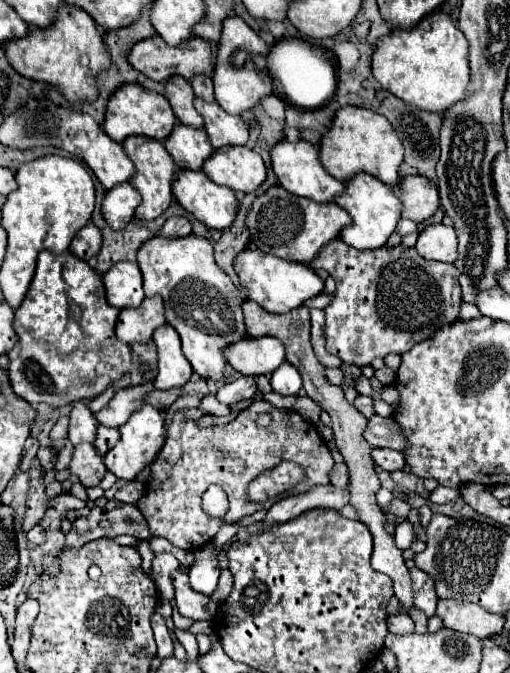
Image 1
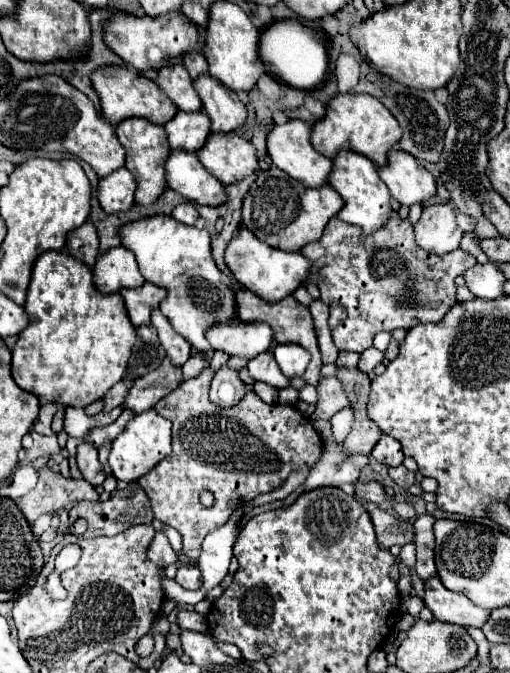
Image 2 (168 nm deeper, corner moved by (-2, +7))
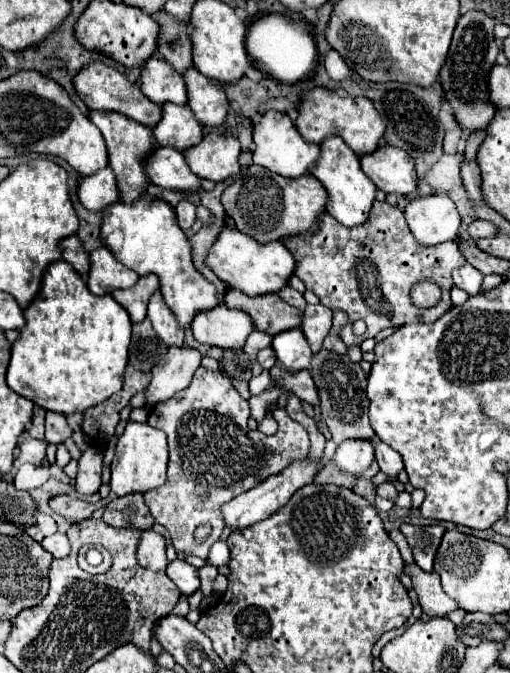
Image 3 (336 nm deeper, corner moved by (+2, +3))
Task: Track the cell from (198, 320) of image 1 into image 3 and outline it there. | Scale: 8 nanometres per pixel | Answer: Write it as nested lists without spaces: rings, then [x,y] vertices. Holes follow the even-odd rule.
[[[140,197],[132,205],[120,201],[116,205],[110,205],[110,209],[104,209],[100,237],[118,261],[134,269],[138,275],[158,275],[164,303],[176,315],[180,329],[186,331],[196,313],[210,311],[218,305],[216,287],[194,267],[192,243],[180,229],[174,215],[174,207],[170,207],[166,201]]]

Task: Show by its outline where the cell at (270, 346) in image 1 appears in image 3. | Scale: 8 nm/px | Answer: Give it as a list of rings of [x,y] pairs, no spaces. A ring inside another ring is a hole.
[[[218,305],[216,309],[198,313],[192,321],[192,331],[198,343],[222,349],[242,349],[248,335],[254,331],[254,325],[248,313]]]

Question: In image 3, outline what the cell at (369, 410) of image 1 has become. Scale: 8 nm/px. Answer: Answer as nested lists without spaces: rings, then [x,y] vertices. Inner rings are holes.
[[[274,365],[270,369],[270,373],[272,373],[274,379],[278,379],[278,387],[294,393],[300,401],[306,401],[306,403],[318,407],[318,403],[320,403],[318,389],[316,389],[316,385],[314,385],[314,381],[312,381],[308,371],[288,375],[288,373],[284,373],[284,369],[280,365]]]

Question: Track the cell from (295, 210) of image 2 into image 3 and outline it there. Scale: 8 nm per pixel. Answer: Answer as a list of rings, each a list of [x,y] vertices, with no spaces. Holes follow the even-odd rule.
[[[250,165],[248,175],[240,181],[236,179],[222,195],[222,205],[228,217],[234,219],[238,231],[250,235],[258,243],[266,245],[270,241],[282,241],[284,237],[310,235],[318,225],[320,215],[326,213],[328,195],[320,181],[312,175],[302,175],[298,179],[284,179],[270,173],[264,167]]]

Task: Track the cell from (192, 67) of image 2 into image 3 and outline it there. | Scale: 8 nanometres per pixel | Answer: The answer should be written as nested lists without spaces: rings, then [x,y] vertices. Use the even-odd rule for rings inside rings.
[[[158,11],[154,15],[154,19],[162,27],[162,31],[160,31],[160,43],[158,43],[160,55],[180,75],[184,75],[186,69],[194,67],[194,61],[192,61],[192,43],[190,43],[190,35],[186,31],[186,25],[178,23],[172,17],[168,17],[164,11]]]

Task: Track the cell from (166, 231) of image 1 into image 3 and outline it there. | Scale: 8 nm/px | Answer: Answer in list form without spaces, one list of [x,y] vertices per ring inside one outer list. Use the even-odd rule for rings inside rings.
[[[180,201],[176,207],[174,207],[174,211],[176,211],[176,217],[178,217],[178,225],[184,229],[184,231],[188,231],[190,227],[192,227],[192,223],[194,223],[194,219],[196,219],[196,207],[192,205],[192,203],[188,203],[188,201]]]

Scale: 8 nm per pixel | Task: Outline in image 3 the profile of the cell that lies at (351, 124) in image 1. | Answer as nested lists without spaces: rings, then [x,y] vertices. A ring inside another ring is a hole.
[[[318,87],[318,89],[308,91],[304,101],[300,103],[296,129],[300,131],[302,137],[306,137],[308,143],[316,143],[316,145],[320,145],[330,135],[338,135],[348,143],[348,147],[352,151],[356,151],[362,157],[362,155],[368,155],[378,149],[378,143],[384,137],[386,125],[370,99],[366,99],[366,97],[340,97],[332,89]]]

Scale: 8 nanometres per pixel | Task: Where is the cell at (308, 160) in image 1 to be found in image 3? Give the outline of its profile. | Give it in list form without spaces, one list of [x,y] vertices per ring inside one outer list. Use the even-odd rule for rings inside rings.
[[[266,111],[262,121],[258,125],[254,125],[254,163],[262,165],[282,177],[300,177],[300,175],[308,175],[310,169],[316,165],[320,149],[314,143],[306,143],[298,129],[294,127],[292,119],[286,113],[278,113],[278,111]]]

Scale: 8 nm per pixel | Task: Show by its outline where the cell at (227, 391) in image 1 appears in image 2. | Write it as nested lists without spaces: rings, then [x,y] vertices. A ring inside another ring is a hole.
[[[264,351],[264,353],[260,353],[260,357],[250,359],[250,375],[256,381],[264,381],[264,383],[278,387],[278,389],[288,387],[288,379],[280,373],[272,351]]]

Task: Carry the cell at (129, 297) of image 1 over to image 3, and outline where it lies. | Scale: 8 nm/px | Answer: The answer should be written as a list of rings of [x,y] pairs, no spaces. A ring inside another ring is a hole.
[[[108,247],[96,249],[90,253],[90,275],[88,289],[94,295],[108,295],[114,289],[128,289],[138,281],[138,273],[124,267]]]

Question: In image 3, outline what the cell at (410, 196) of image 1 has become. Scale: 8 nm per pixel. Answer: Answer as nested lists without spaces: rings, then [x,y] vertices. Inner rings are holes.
[[[382,145],[374,153],[364,155],[360,159],[362,171],[370,177],[370,181],[384,193],[396,193],[398,197],[414,195],[418,189],[414,161],[406,151]]]

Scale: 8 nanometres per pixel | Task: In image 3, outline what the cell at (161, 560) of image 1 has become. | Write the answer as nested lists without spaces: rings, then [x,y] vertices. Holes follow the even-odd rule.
[[[146,529],[142,533],[142,539],[138,543],[138,563],[150,571],[166,571],[166,543],[160,533],[152,529]]]

